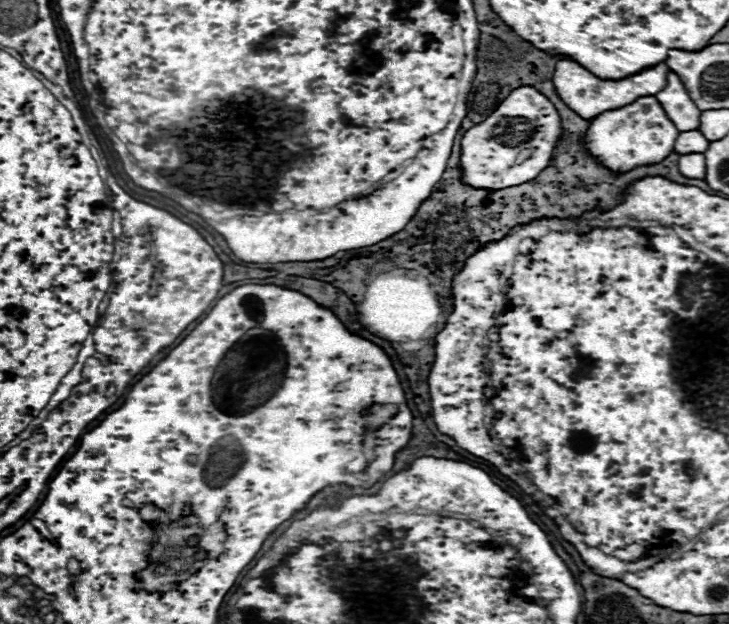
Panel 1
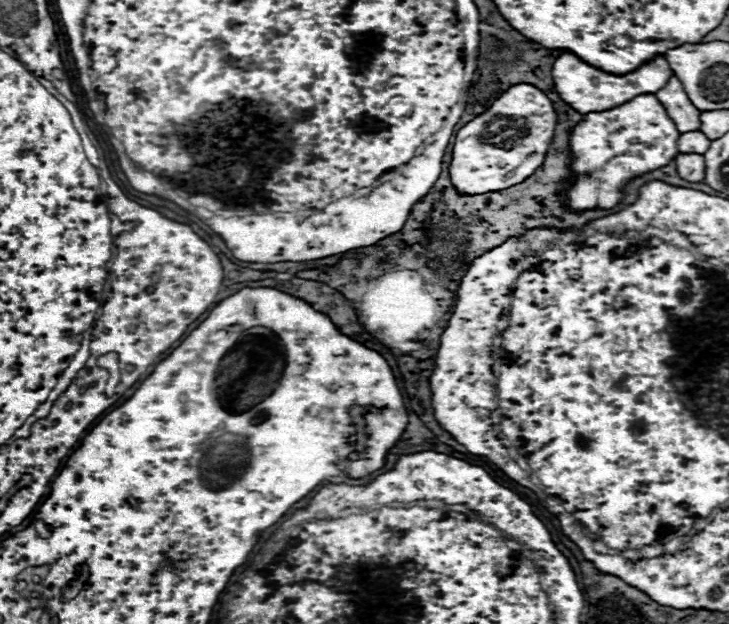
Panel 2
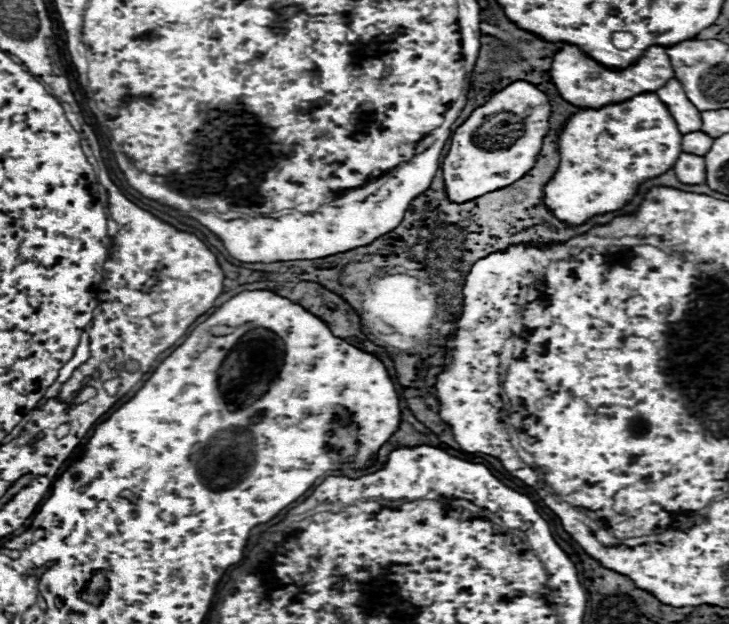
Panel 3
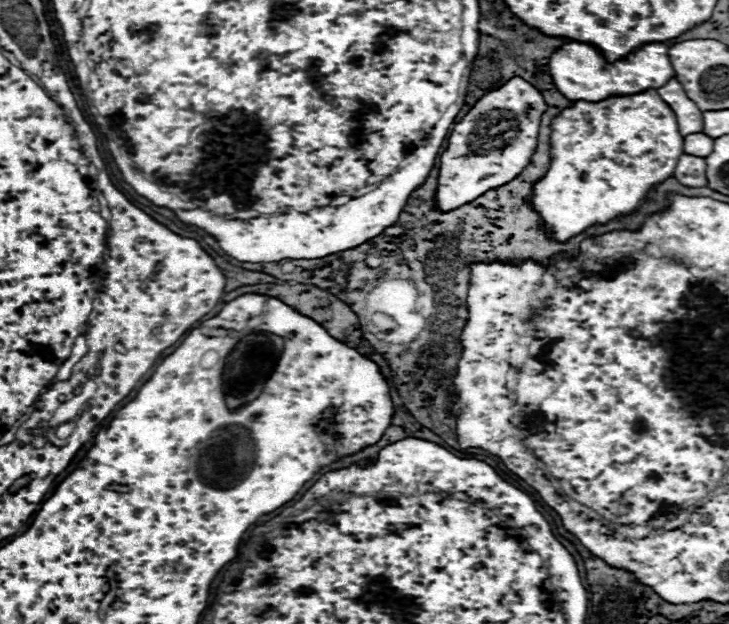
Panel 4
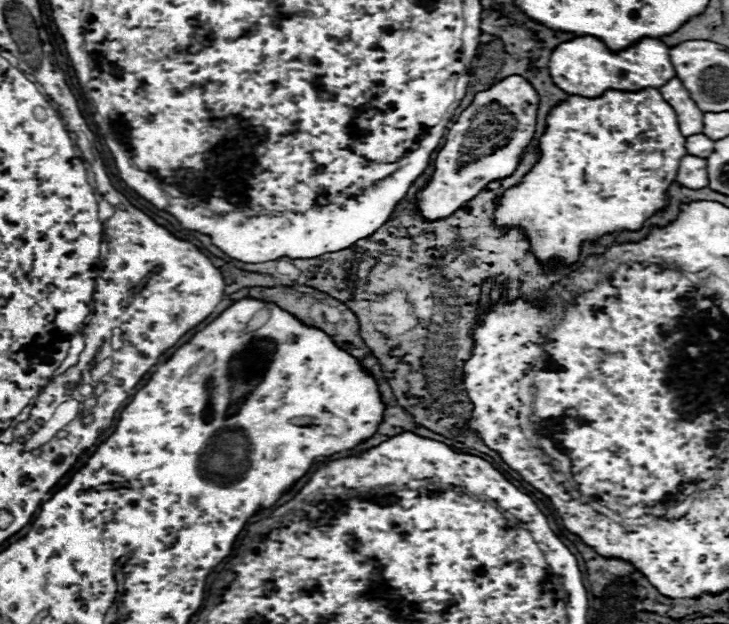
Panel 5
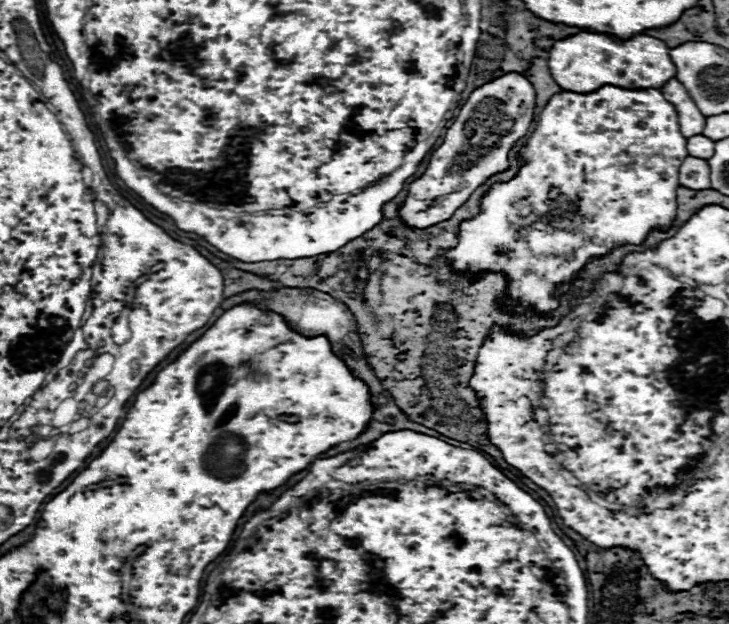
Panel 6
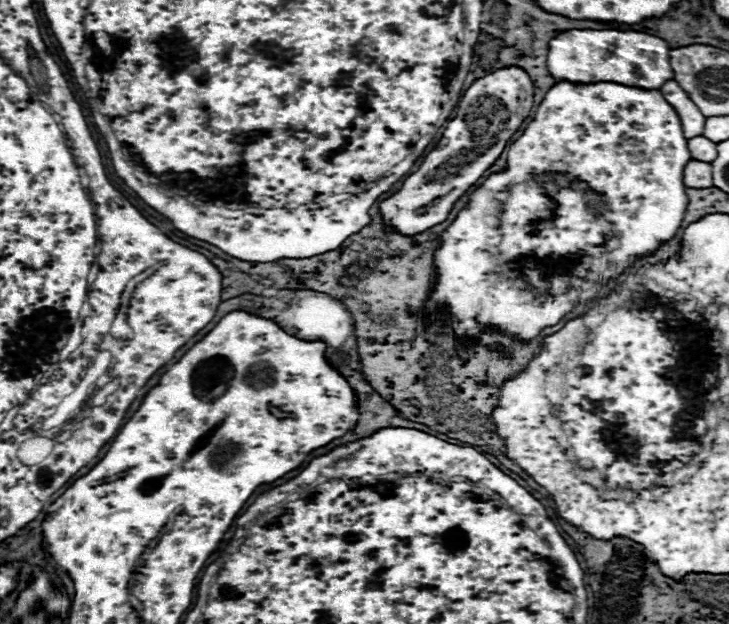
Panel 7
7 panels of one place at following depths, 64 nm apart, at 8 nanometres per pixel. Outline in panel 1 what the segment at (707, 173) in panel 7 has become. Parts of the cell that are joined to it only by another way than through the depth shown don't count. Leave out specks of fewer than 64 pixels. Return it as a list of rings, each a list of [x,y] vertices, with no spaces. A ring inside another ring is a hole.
[[[682,154],[680,156],[680,162],[678,162],[678,168],[680,172],[686,176],[686,178],[704,178],[704,170],[706,170],[706,160],[704,160],[704,154]]]

